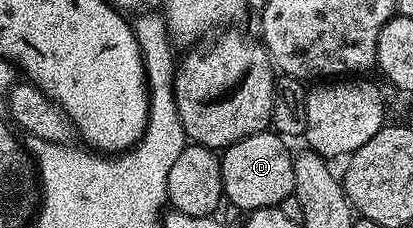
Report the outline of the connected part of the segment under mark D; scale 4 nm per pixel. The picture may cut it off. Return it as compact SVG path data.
M277 132L253 134L221 151L222 192L227 203L239 206L242 212L281 207L282 201L294 193L294 154Z

